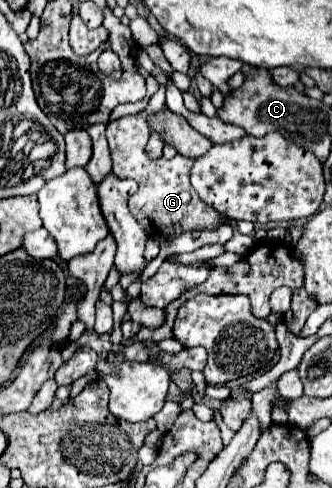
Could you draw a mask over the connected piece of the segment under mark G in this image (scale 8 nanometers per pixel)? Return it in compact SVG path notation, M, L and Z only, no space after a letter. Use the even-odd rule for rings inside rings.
M130 115L110 121L106 125L106 137L112 153L112 173L120 179L134 179L138 183L138 191L128 199L128 207L148 237L172 239L188 231L214 231L220 225L232 223L226 215L218 215L218 211L206 207L190 187L190 167L194 165L194 159L182 155L176 155L174 159L152 159L146 153L150 129L142 117Z

